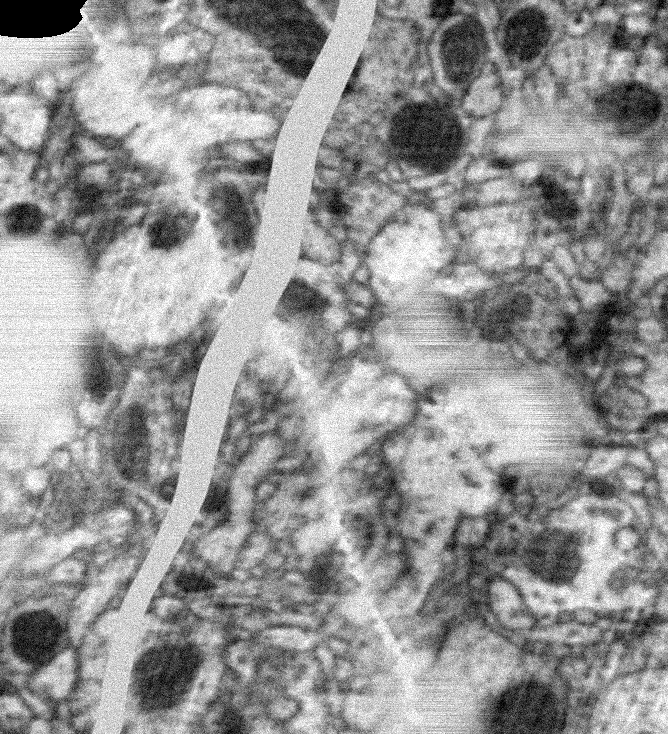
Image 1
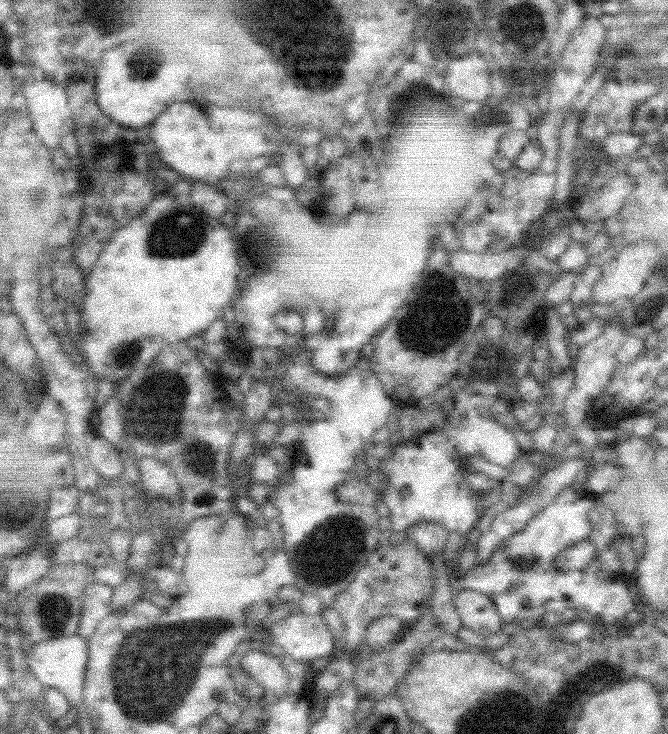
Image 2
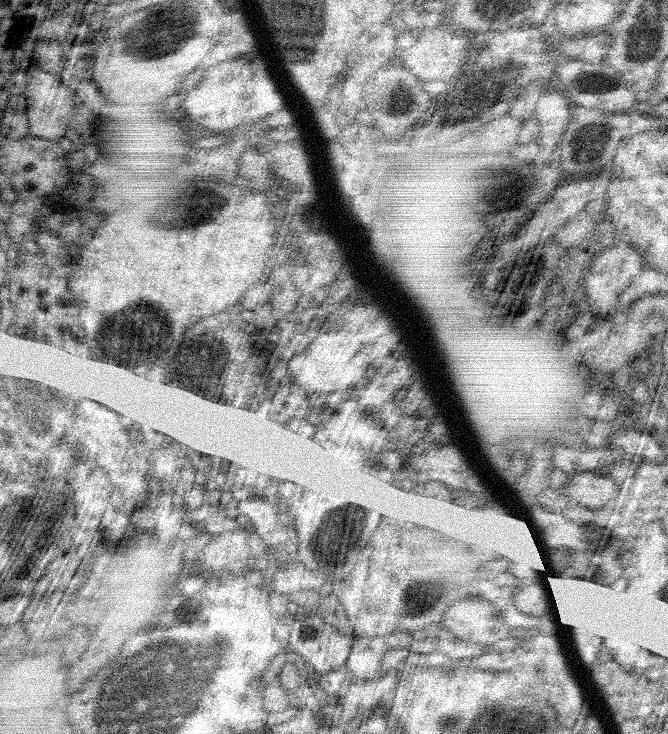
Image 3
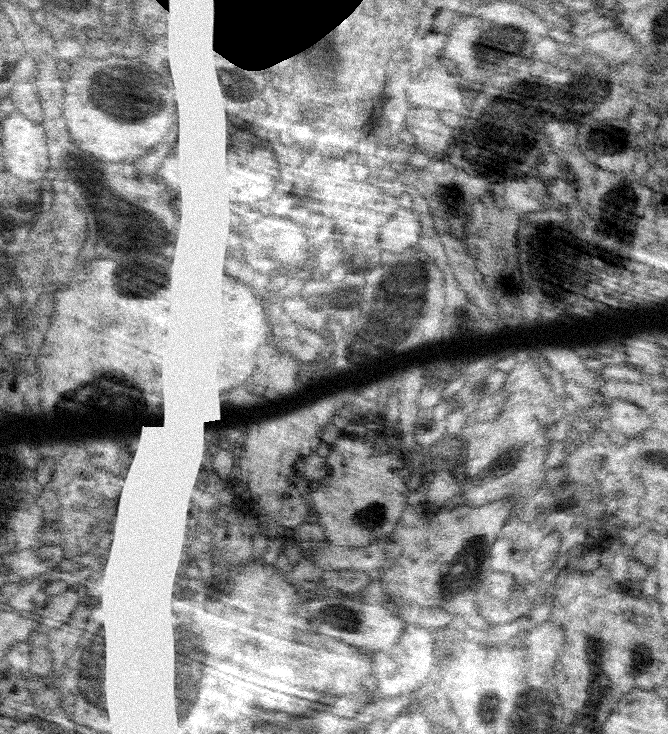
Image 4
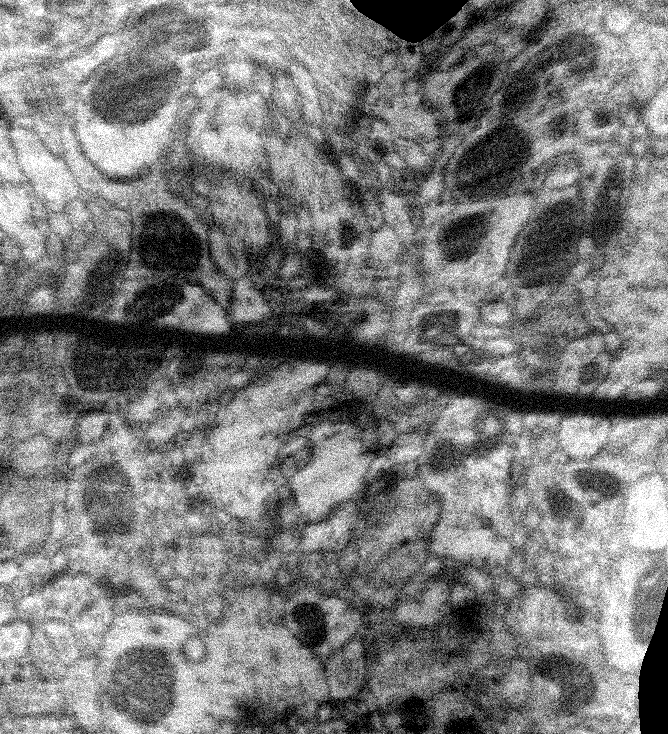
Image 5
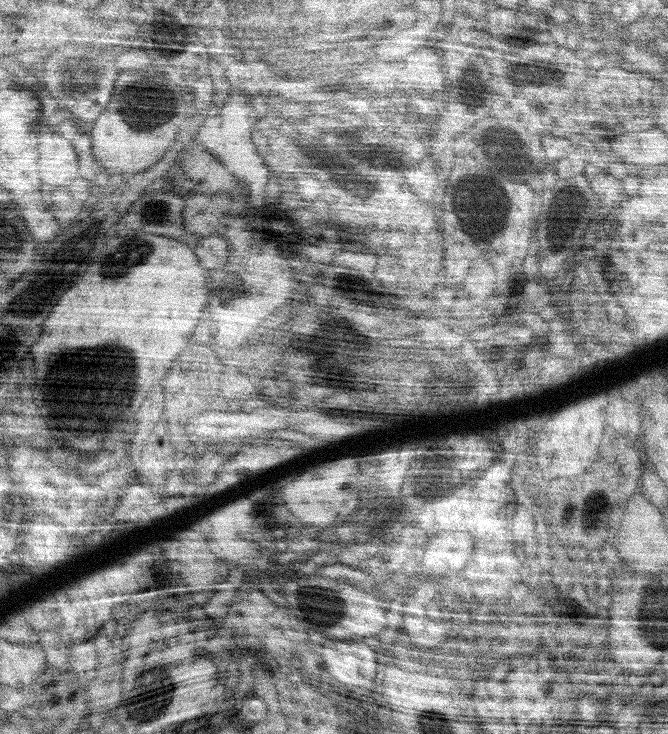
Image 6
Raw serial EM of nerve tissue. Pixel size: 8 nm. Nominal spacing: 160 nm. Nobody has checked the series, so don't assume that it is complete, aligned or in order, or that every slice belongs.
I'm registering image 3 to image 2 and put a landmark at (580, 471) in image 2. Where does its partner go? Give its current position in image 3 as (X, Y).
(565, 488)

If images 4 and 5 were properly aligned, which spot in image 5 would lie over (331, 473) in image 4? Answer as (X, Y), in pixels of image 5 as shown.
(302, 451)

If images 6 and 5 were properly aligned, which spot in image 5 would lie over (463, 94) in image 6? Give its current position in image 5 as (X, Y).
(451, 127)

